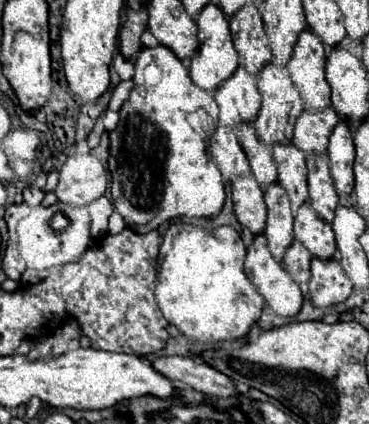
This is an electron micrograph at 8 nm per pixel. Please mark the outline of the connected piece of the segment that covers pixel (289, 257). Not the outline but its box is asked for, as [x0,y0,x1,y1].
[283,239,311,285]

